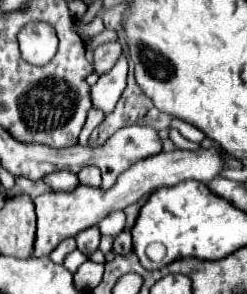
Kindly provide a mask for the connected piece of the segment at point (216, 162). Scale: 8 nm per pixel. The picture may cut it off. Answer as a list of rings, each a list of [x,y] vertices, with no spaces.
[[[210,147],[210,149],[196,149],[196,151],[182,151],[174,149],[170,153],[158,153],[148,159],[142,159],[140,163],[134,163],[128,171],[120,175],[112,191],[102,191],[102,189],[92,189],[86,185],[80,185],[72,195],[60,195],[60,193],[46,193],[34,199],[36,203],[36,215],[38,215],[38,231],[36,231],[36,241],[32,249],[32,257],[44,257],[50,255],[64,239],[76,237],[80,231],[98,225],[108,213],[126,209],[128,205],[136,203],[140,197],[160,189],[160,187],[170,187],[178,185],[182,181],[202,181],[208,183],[216,177],[222,175],[222,171],[228,169],[226,163],[226,151],[222,147]]]

